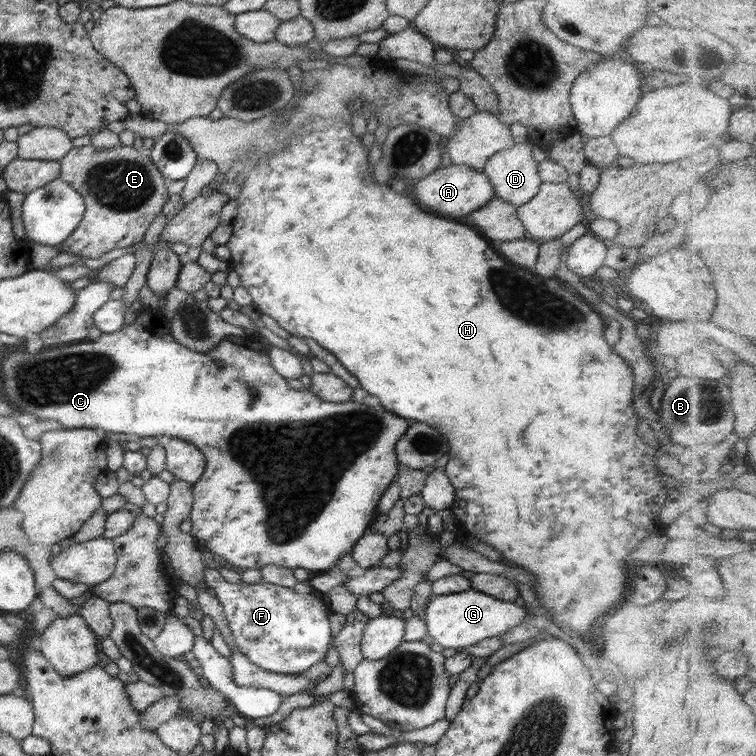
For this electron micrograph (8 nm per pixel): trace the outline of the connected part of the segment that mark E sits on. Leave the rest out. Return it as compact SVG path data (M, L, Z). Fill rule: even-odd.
M91 145L81 146L64 154L63 158L58 160L58 163L60 164L60 171L57 179L71 185L71 188L74 188L77 194L83 198L85 204L81 222L61 243L61 246L63 246L62 252L67 254L97 258L101 254L113 250L113 248L125 248L137 244L137 242L143 240L149 225L154 225L154 219L168 199L164 178L150 161L148 153L133 149L131 145L97 150L93 150Z

